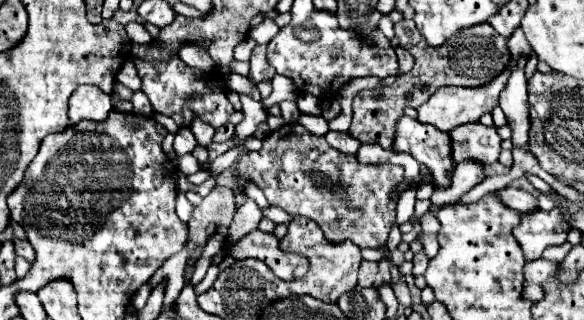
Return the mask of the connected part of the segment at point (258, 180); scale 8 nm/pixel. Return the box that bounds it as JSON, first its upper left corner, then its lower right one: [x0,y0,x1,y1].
[236,124,404,250]

